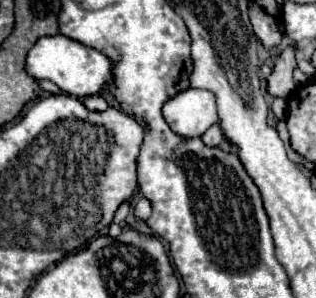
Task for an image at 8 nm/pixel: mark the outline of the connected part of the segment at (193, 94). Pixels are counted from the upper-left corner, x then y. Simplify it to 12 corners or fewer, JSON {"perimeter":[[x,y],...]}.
{"perimeter":[[187,89],[169,99],[163,115],[183,137],[217,123],[215,95]]}

